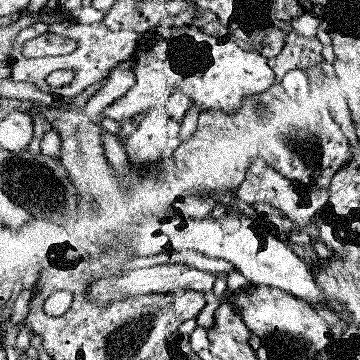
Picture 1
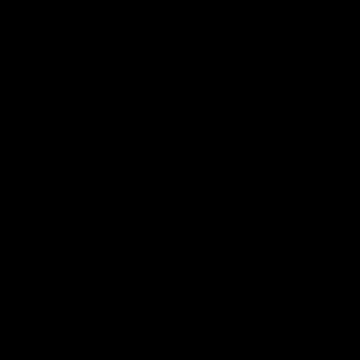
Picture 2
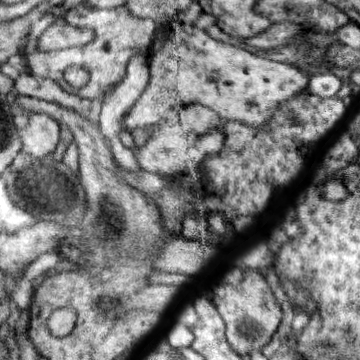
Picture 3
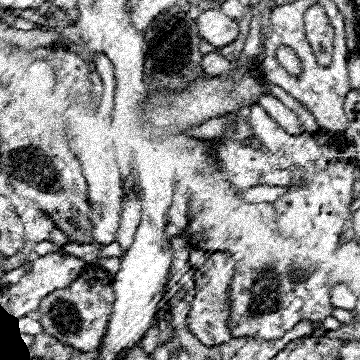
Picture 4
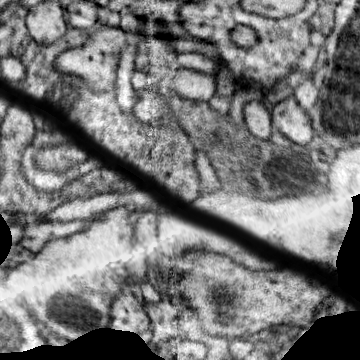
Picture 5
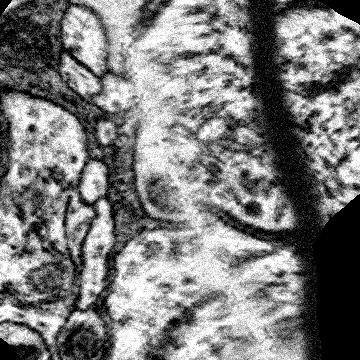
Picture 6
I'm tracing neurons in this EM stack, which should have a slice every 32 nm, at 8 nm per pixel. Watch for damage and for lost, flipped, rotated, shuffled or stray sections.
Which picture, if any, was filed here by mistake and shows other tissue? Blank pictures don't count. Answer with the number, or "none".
6

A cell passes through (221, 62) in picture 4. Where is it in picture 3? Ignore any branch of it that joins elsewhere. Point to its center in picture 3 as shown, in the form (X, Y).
(71, 159)

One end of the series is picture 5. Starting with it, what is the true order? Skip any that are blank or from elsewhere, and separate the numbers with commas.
5, 4, 1, 3

